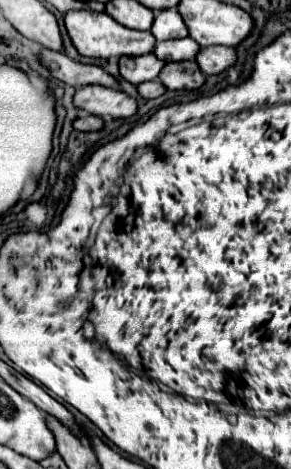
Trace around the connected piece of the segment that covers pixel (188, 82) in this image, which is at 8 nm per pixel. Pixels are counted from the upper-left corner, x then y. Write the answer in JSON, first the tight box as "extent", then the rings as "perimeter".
{"extent":[158,61,204,89],"perimeter":[[[194,61],[166,63],[164,71],[160,71],[158,79],[166,89],[198,89],[204,83],[204,73]]]}

